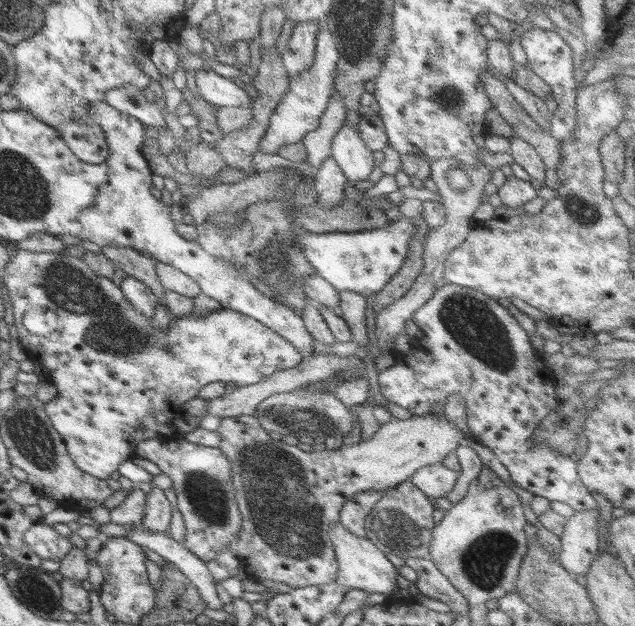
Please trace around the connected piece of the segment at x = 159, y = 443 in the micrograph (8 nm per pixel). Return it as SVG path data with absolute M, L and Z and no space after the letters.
M178 436L171 440L148 439L136 445L134 456L155 464L160 474L168 476L184 520L184 547L194 553L201 562L210 562L228 546L231 546L240 532L242 517L237 508L232 487L230 464L217 448L190 444Z

